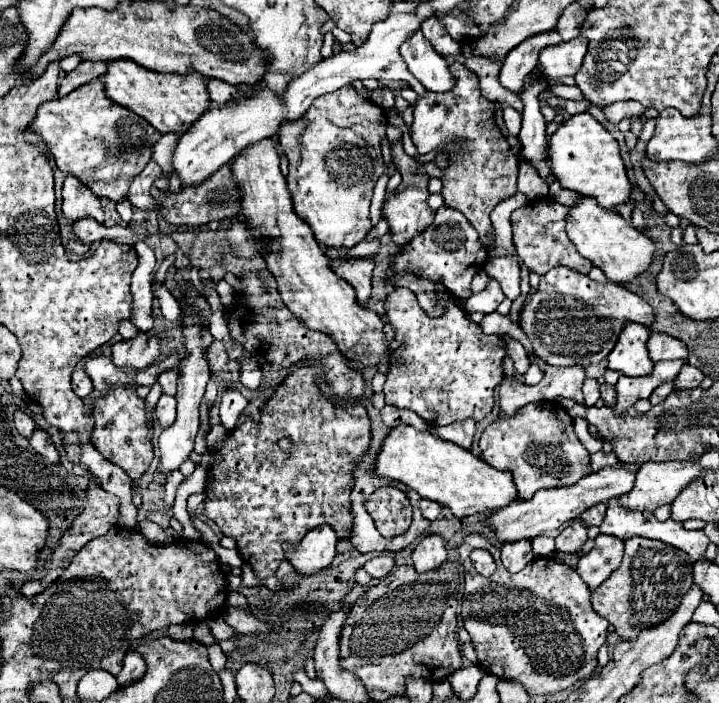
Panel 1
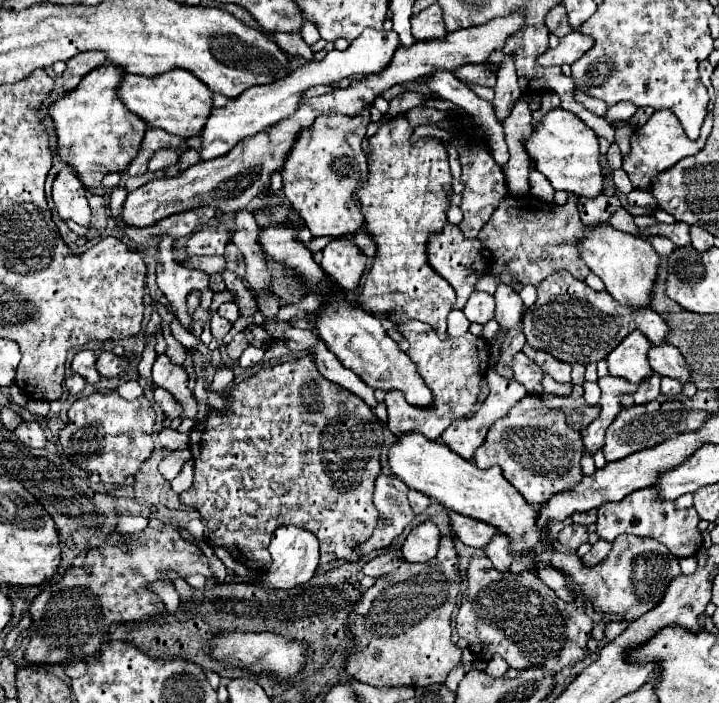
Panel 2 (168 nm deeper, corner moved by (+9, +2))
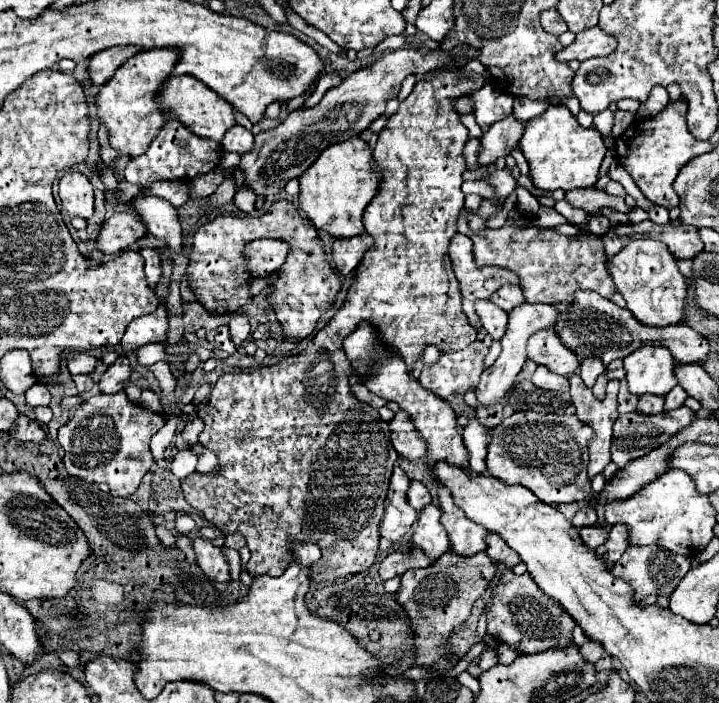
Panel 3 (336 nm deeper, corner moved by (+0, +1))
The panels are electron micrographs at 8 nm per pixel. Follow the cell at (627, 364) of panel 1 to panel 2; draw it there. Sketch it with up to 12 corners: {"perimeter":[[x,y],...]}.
{"perimeter":[[629,333],[607,357],[609,375],[639,383],[651,377],[651,341]]}

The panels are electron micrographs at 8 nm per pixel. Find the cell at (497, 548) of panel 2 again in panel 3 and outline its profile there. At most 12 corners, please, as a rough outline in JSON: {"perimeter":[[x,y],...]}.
{"perimeter":[[486,534],[486,554],[512,568],[520,556],[498,538]]}

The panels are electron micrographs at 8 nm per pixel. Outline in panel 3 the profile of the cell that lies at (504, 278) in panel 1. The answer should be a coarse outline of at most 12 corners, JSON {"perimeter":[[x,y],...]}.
{"perimeter":[[522,304],[510,312],[502,354],[482,372],[476,398],[494,406],[516,384],[528,336],[554,326],[558,310]]}

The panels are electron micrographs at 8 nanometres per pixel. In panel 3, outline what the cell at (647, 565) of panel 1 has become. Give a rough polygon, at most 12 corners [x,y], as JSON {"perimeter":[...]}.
{"perimeter":[[630,546],[612,566],[636,600],[670,596],[690,558]]}

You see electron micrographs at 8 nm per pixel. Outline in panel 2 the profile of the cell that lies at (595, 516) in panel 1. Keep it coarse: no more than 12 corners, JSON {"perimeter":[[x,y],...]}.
{"perimeter":[[597,509],[571,515],[573,523],[591,525],[597,521]]}

